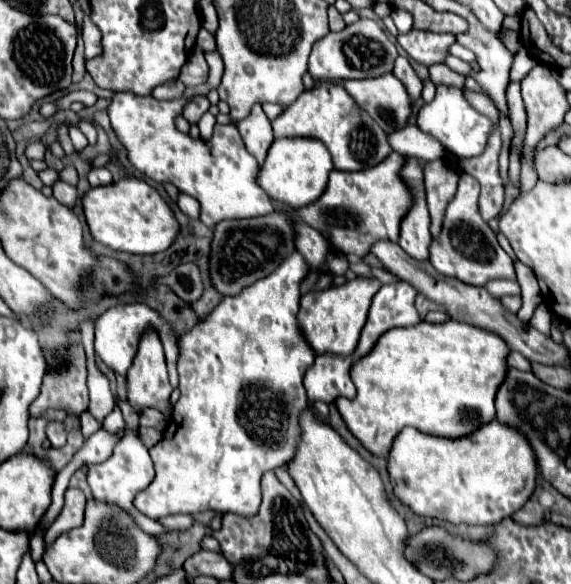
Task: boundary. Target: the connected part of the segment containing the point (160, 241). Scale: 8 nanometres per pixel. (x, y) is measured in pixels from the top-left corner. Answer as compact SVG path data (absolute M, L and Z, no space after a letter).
M127 177L105 187L91 187L81 197L81 205L93 239L113 251L139 255L159 253L173 243L179 231L179 223L161 195L151 185L135 177Z

